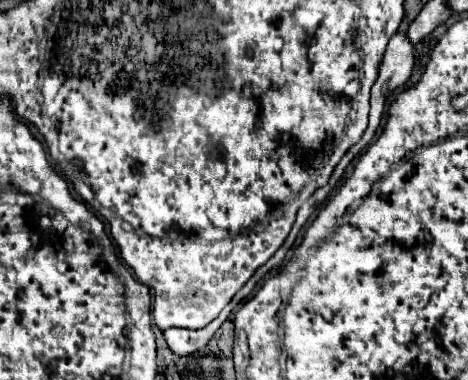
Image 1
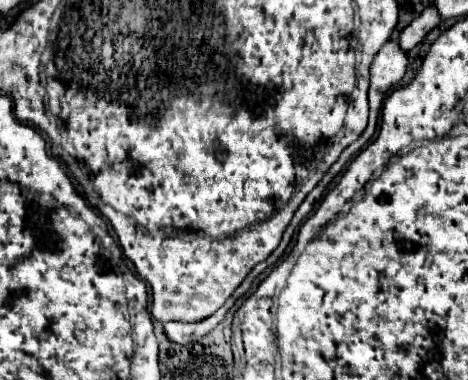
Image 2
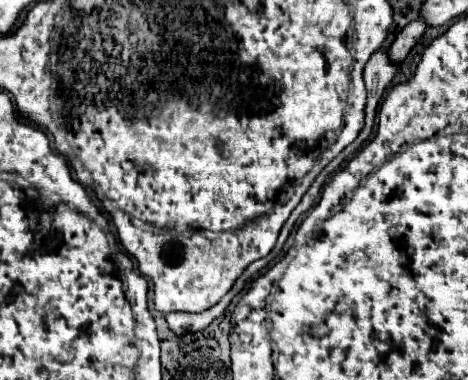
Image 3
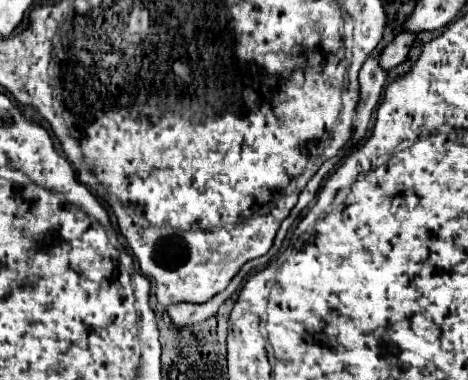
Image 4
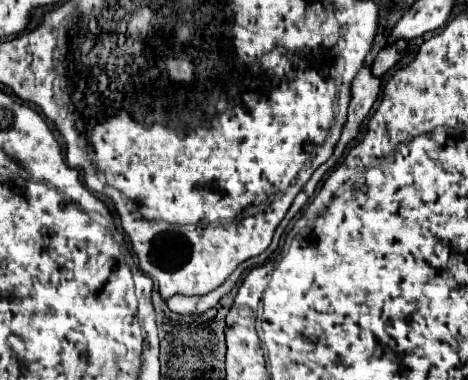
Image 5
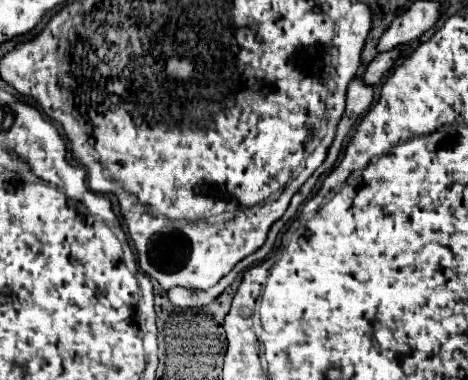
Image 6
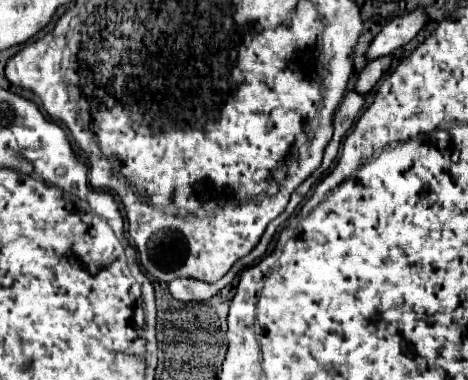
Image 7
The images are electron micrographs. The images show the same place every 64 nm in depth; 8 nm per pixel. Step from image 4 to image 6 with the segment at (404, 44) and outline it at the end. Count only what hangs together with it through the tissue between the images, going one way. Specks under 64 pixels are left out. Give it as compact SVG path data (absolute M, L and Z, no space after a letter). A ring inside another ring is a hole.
M394 48L394 50L390 50L390 52L380 52L380 54L376 54L376 58L368 64L368 68L366 68L366 72L364 72L364 76L362 76L362 82L366 84L366 86L376 86L378 82L380 82L380 78L392 68L392 64L394 64L394 60L398 58L398 50Z

